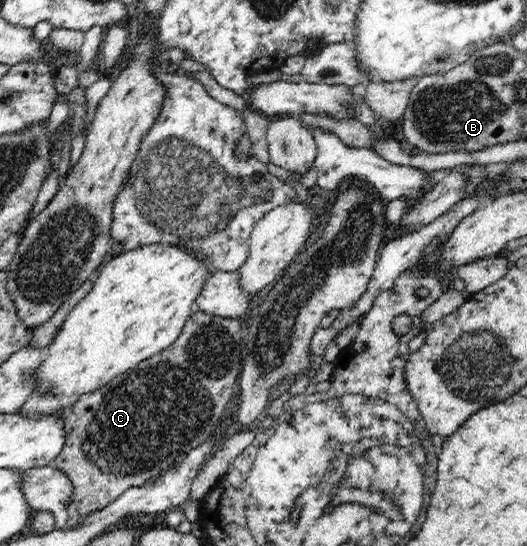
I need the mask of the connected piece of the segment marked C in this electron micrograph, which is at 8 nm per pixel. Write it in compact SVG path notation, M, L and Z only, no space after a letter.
M194 309L178 338L166 350L148 357L102 388L80 396L74 404L60 406L57 416L63 420L65 445L51 464L65 472L73 486L67 506L67 528L78 523L80 518L102 510L126 489L151 482L212 436L228 401L237 393L237 381L241 374L238 346L244 342L240 330L242 324L238 318L214 316Z

